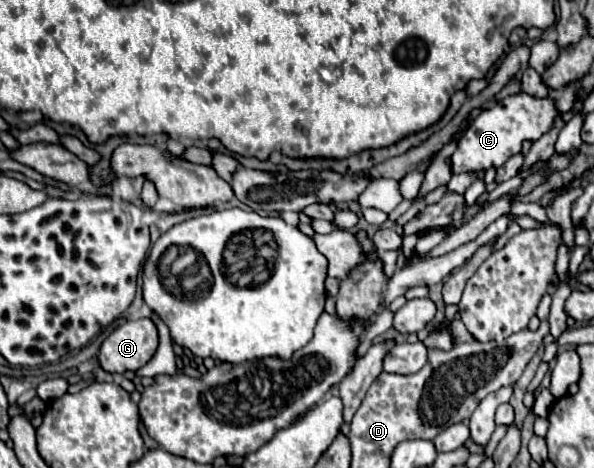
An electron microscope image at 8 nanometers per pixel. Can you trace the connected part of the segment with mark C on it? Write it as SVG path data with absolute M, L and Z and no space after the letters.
M524 92L516 96L508 96L502 102L494 104L490 110L480 112L478 118L472 120L470 128L464 132L462 140L458 142L456 152L452 154L452 170L454 174L460 172L482 172L490 166L500 168L512 154L522 150L524 140L538 140L544 132L548 132L558 116L552 98L534 98Z

